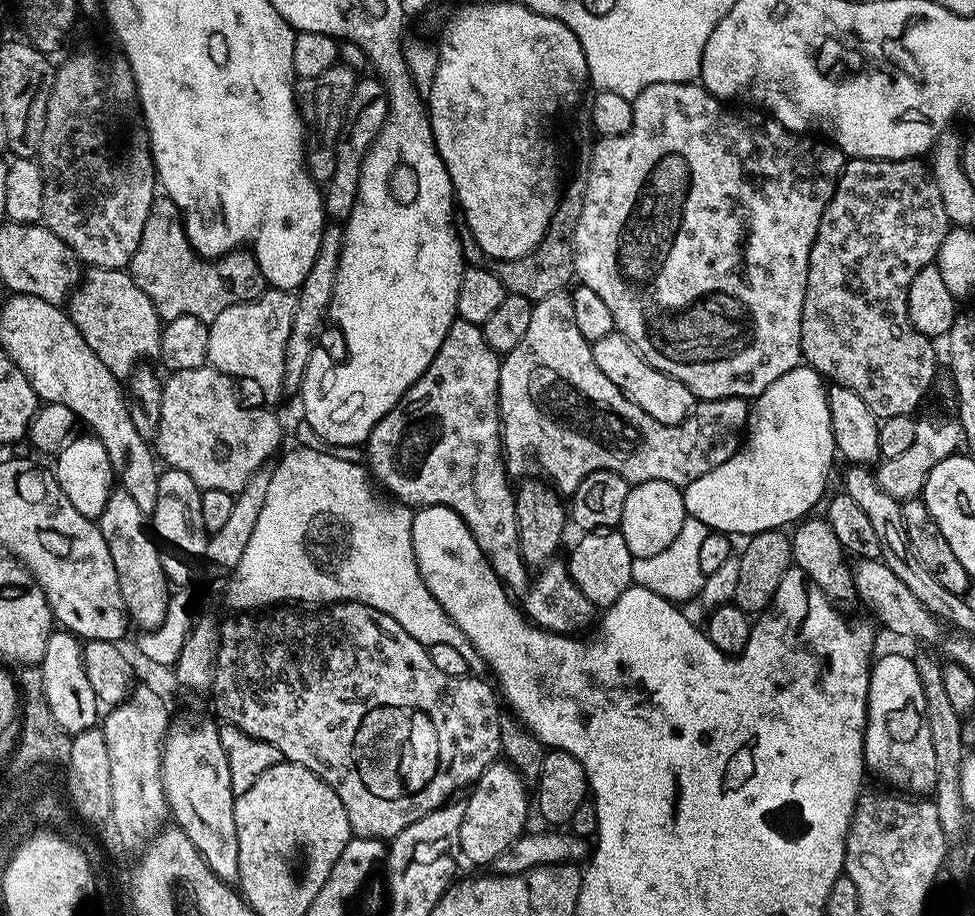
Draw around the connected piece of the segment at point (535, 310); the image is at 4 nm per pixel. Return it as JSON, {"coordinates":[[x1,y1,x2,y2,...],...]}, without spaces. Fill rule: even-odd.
{"coordinates":[[567,291,555,292,550,294,550,298,542,298,533,303,530,327,526,329,522,342,518,342,518,346,514,346,514,350,506,353,500,361,498,402,500,403,500,438,504,446,504,462,509,477,524,476,528,472,528,464,537,464,540,467,541,474,548,476,547,483,560,494,576,492,578,482,582,482,582,478,586,478,586,474,590,474,594,470,610,470,622,478,626,478,629,485,641,484,647,480,661,480,677,486,694,482,694,478,702,478,702,474,710,474,710,470,722,466,722,462,726,462,737,452,748,427,750,415,749,401,743,396,731,396,721,400,699,401,696,407,692,409,692,413,681,424,658,422,643,403,626,398,626,394,622,394,622,390,618,390,618,386,614,382,610,382,610,378,606,378,606,374,602,374,602,370,598,370,598,362,594,362,590,341,582,338,582,334,578,334,578,325,574,322,574,302]]}

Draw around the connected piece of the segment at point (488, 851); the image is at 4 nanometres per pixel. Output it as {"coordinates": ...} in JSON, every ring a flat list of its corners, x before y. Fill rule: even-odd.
{"coordinates":[[497,762,476,779,471,792,472,797,464,804,464,817,460,823,460,850,463,859,488,866,529,827,530,788,514,765]]}

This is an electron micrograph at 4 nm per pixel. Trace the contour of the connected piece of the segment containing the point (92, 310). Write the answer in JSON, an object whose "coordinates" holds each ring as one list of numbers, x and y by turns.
{"coordinates":[[89,267,68,297,66,311,74,326,85,338,87,345,114,377,127,378,136,371,141,362,159,357,162,321,156,312,156,303,149,298,143,288,138,287,135,278,123,268]]}

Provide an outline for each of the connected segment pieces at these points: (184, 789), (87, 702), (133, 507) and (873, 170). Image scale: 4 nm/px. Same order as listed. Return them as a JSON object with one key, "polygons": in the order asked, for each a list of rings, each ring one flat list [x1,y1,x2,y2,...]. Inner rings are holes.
{"polygons":[[[173,719,169,723,160,759,162,780,168,811,175,827,181,828,190,842,194,842,218,878,236,882,240,878,238,830,234,826,236,797,230,786,230,766,226,763,226,750,222,750,220,730,217,721,212,720]],[[67,630,53,631,46,642,44,659,40,661,38,667,42,674,50,714,54,714,54,722,58,722,58,726,62,726,62,730,70,734,97,727,98,701,94,694,94,686,90,686,90,678,86,678,81,641]],[[117,487,110,494,98,523,102,538,106,538,106,547,110,549,110,558,114,558,114,570,118,574,118,586,122,590,122,602,128,611,129,621,144,632,152,632,162,626,166,618,170,581,162,570,161,549,146,527,146,518,130,494,124,488]],[[920,158,907,160,849,159,836,178,836,189,822,214,816,241,810,250,808,281,802,306,800,355,803,363,820,373,825,381,846,386,846,390,854,390,854,394,858,394,858,398,862,398,862,402,866,402,866,406,870,406,872,413,880,420,895,416,912,416,915,408,923,402,924,395,927,394,928,387,931,386,932,379,936,376,936,352,932,349,933,341,918,332,908,317,908,291,910,282,914,282,914,274,918,274,918,270,922,270,926,265,935,261,949,230,946,210,942,207,942,194,938,194,938,186,932,181,929,165]]]}

